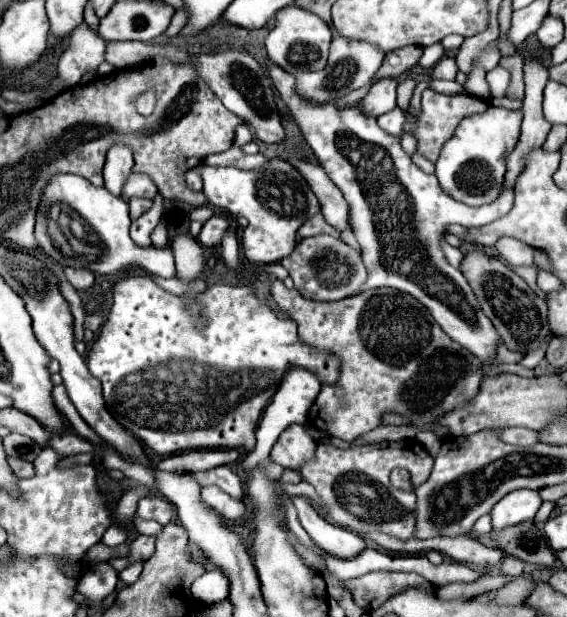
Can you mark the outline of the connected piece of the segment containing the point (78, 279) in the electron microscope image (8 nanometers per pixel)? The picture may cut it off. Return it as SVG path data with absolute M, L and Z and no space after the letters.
M65 268L65 276L69 278L69 284L71 284L75 290L87 290L87 288L93 286L93 282L95 282L93 272L87 272L87 270Z

